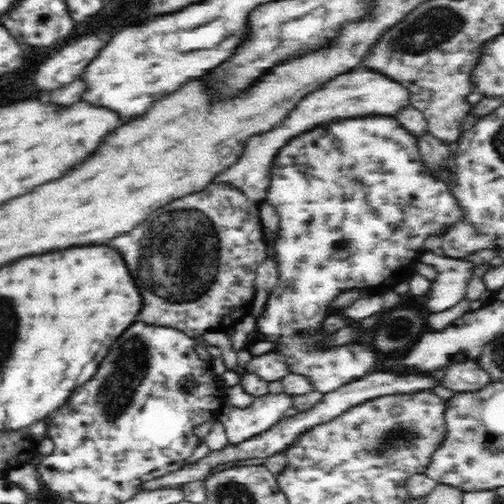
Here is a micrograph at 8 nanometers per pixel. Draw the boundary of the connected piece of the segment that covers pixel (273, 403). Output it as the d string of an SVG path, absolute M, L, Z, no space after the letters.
M268 393L255 398L248 408L224 404L217 412L216 421L226 427L229 444L237 445L243 440L266 432L276 422L286 419L286 412L292 407L292 395Z

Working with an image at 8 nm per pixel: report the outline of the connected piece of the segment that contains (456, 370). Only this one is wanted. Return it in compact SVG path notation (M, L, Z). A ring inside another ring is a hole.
M476 360L452 364L452 368L446 368L443 378L444 380L441 380L443 387L454 392L475 391L491 381Z

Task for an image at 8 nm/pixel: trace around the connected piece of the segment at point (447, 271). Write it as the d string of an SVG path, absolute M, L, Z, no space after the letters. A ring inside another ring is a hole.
M428 250L420 254L419 258L422 258L420 262L436 266L440 270L440 274L432 286L434 294L424 304L426 310L442 312L464 298L466 284L470 280L470 268L472 268L470 264L446 256L442 258Z

